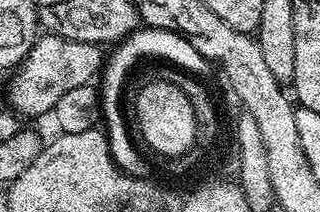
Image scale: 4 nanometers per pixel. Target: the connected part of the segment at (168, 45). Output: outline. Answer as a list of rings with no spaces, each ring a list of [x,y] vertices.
[[[145,25],[131,30],[130,34],[113,48],[114,56],[107,58],[104,63],[104,70],[100,75],[100,94],[102,96],[102,119],[104,120],[104,130],[107,139],[110,140],[110,152],[114,158],[114,164],[119,171],[125,171],[136,178],[151,178],[152,172],[146,163],[142,163],[142,155],[134,148],[134,143],[130,140],[130,135],[126,132],[126,119],[122,116],[122,107],[118,104],[118,98],[122,95],[122,86],[126,83],[126,74],[134,67],[137,59],[167,59],[174,63],[175,68],[189,71],[195,76],[205,76],[208,60],[200,52],[192,49],[192,45],[183,35],[178,35],[175,31],[160,29],[159,27],[147,27]]]

